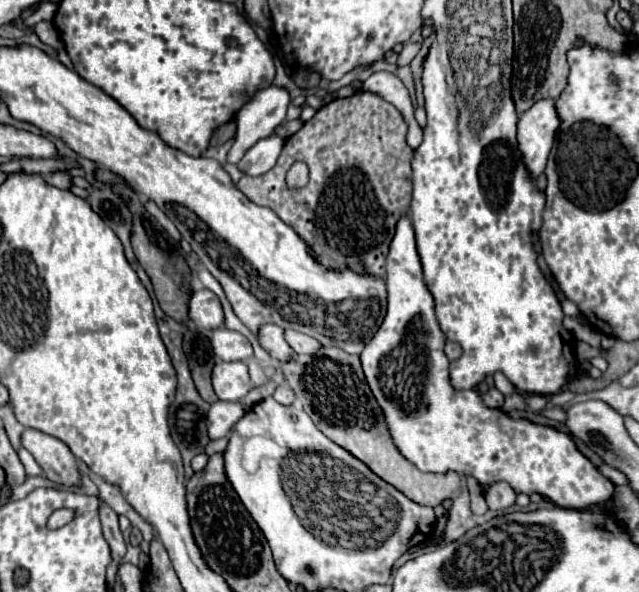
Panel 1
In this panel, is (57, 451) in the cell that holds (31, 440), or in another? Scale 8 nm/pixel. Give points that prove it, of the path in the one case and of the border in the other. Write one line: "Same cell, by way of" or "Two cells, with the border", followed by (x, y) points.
Same cell, by way of (43, 444)

